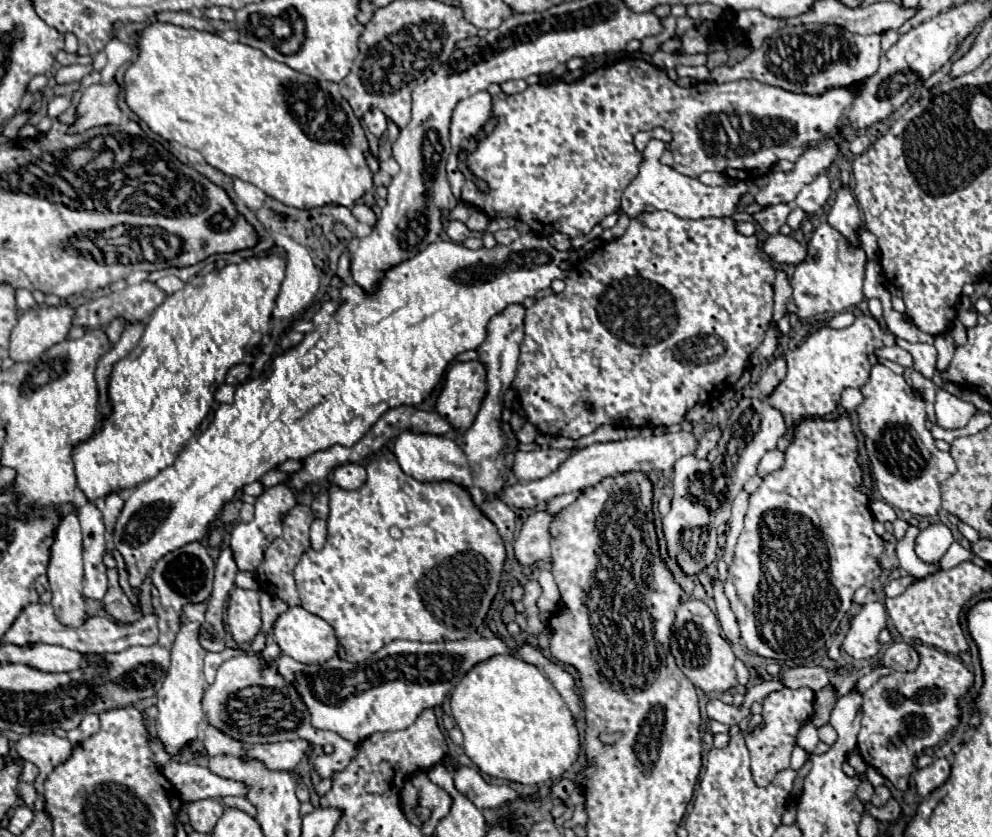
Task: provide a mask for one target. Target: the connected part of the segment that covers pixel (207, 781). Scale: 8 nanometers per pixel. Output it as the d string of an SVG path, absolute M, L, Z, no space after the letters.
M170 759L162 767L162 773L178 789L184 801L198 801L198 799L216 797L216 795L244 797L248 793L246 783L224 779L212 773L206 765L198 765L198 763L178 763Z

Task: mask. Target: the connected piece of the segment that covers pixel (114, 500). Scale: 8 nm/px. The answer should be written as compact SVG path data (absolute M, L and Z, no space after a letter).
M114 491L112 495L106 495L106 497L104 497L104 503L106 503L106 507L104 507L104 511L102 511L102 513L104 513L104 525L106 525L106 531L112 533L112 531L114 531L114 525L116 525L116 519L118 519L118 515L120 515L120 511L122 511L124 501L122 501L120 493Z

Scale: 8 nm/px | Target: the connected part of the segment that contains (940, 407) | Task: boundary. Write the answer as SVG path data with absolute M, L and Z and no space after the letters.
M938 389L934 405L936 405L936 423L942 429L964 427L970 421L970 417L976 413L976 407L972 403L966 403L942 389Z

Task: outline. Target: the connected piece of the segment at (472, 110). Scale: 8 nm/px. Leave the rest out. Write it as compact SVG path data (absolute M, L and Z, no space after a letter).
M480 91L468 99L462 99L454 113L450 125L450 141L452 147L460 147L460 143L468 137L474 137L482 125L490 119L492 111L492 97L488 91Z

